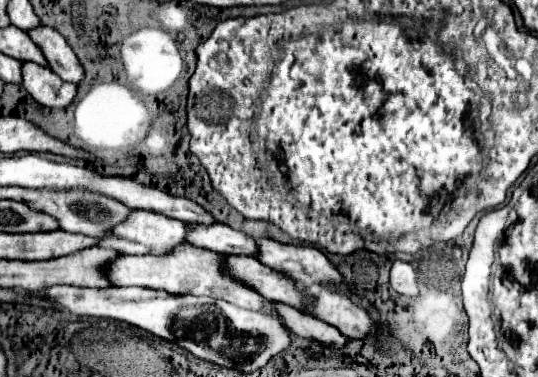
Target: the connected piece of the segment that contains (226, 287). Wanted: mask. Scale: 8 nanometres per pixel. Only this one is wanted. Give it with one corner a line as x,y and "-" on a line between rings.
188,243
172,247
168,253
162,255
120,255
110,259
104,265
104,275
112,285
140,285
140,287
150,287
150,289
162,289
174,295
196,295
196,297
212,297
212,299
222,299
228,301
236,307
250,309
250,311
260,311
268,313
270,309
266,303
268,299
262,299
256,291
250,291
248,287
242,287
240,283
234,283
232,279
226,279
218,271
218,259
220,253
206,251
192,247

